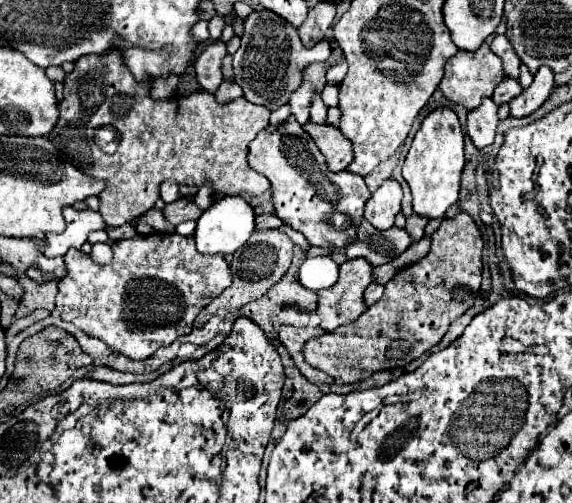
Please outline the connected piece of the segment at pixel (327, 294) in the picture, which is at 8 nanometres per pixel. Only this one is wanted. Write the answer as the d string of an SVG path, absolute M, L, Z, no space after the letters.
M365 258L347 260L339 266L339 280L317 292L317 316L325 332L357 320L367 306L363 306L363 292L371 284L373 266Z

